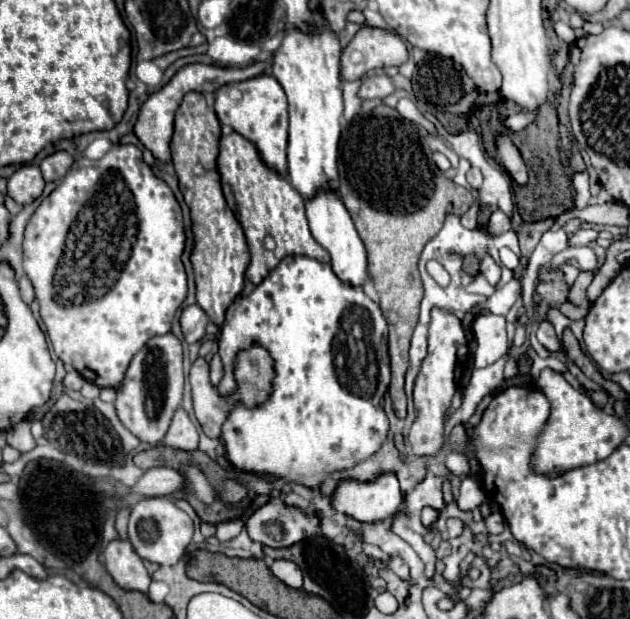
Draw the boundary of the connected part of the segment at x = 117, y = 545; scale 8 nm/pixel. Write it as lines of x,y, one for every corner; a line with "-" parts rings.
112,541
104,551
106,571
112,575
118,587
126,591
148,593
152,577
148,575
142,559
132,549
130,541

